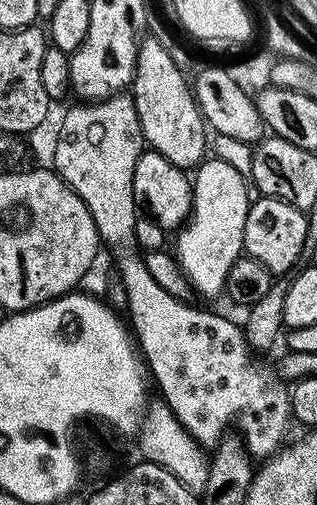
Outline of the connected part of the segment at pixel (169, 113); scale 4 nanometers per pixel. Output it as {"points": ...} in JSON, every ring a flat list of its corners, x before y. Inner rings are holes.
{"points":[[149,35,140,42,131,96,140,119,144,142,165,155,175,166,191,169,206,156,205,122,195,102,192,86,188,81,186,83,185,78,186,74,175,65,168,51,155,37]]}

